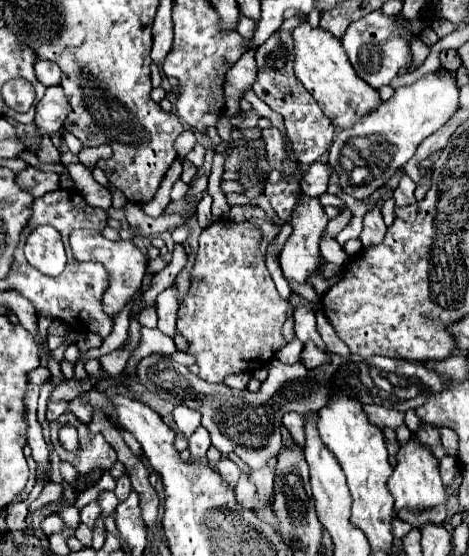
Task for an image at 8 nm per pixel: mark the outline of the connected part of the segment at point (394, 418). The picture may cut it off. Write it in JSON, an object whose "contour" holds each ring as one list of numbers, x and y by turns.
{"contour":[[364,405,364,411,366,411,370,423,374,423,376,427,396,429,396,427,404,425,404,413,402,413,402,411,384,409,384,407,380,407,380,405]]}

